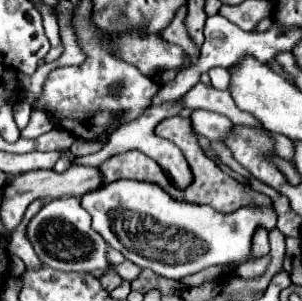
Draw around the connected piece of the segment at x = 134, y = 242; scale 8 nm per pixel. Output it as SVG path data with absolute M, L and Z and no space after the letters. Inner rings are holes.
M114 181L82 195L82 207L92 215L94 229L138 267L152 269L160 277L180 279L212 265L242 263L250 259L250 239L256 229L276 227L277 215L270 207L242 207L234 213L214 213L208 207L174 201L154 183Z

